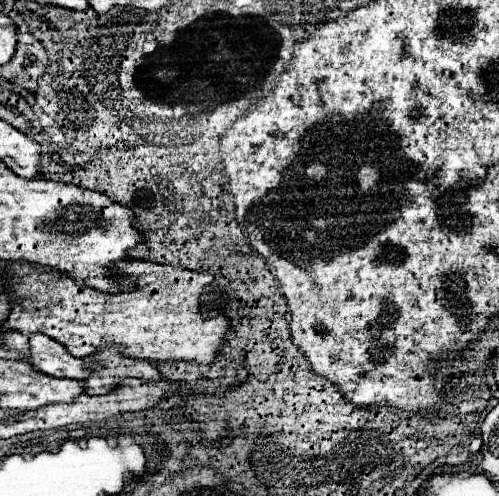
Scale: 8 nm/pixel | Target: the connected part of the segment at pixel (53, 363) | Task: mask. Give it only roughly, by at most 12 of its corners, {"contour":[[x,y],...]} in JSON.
{"contour":[[33,334],[31,364],[55,378],[85,380],[89,368],[65,346]]}

